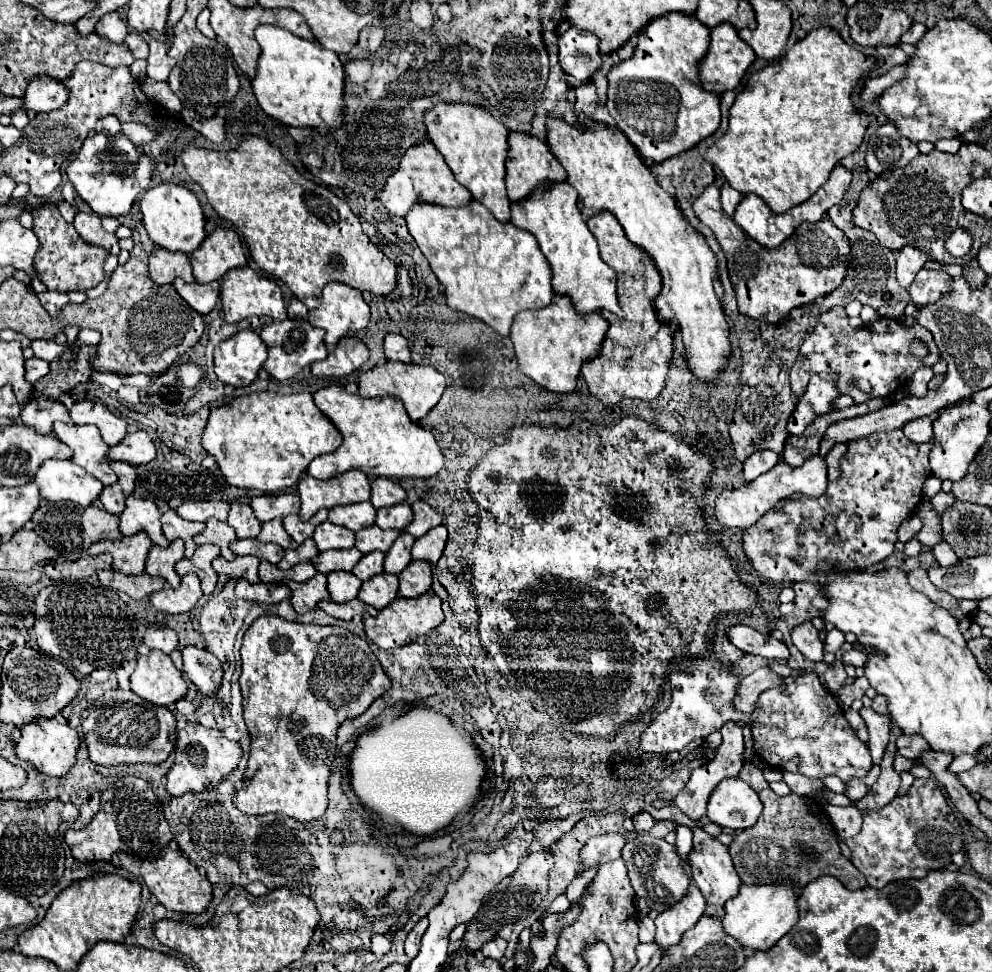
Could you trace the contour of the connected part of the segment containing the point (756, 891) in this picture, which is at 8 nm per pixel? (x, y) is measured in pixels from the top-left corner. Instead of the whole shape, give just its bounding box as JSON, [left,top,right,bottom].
[722,884,800,952]

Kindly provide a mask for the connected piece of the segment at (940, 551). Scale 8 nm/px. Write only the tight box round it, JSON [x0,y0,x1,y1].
[932,538,958,566]

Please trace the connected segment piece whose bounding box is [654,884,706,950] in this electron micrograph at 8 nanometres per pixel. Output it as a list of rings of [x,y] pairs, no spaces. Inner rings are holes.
[[[690,884],[686,896],[672,908],[658,914],[654,920],[656,922],[656,942],[662,946],[662,950],[680,942],[680,936],[700,920],[704,910],[706,910],[704,896],[700,894],[696,884]]]

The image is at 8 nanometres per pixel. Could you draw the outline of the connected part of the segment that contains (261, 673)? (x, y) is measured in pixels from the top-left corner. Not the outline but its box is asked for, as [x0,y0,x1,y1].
[236,614,390,822]

